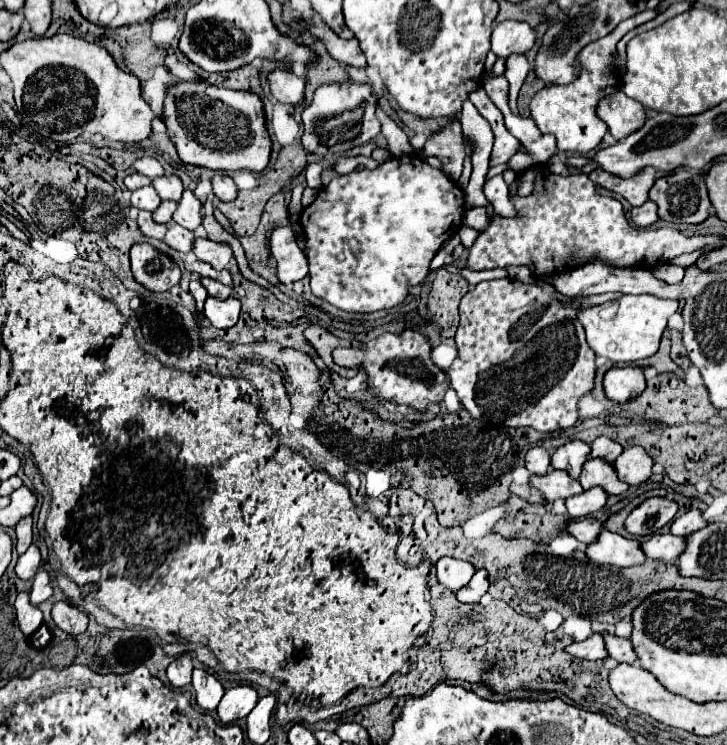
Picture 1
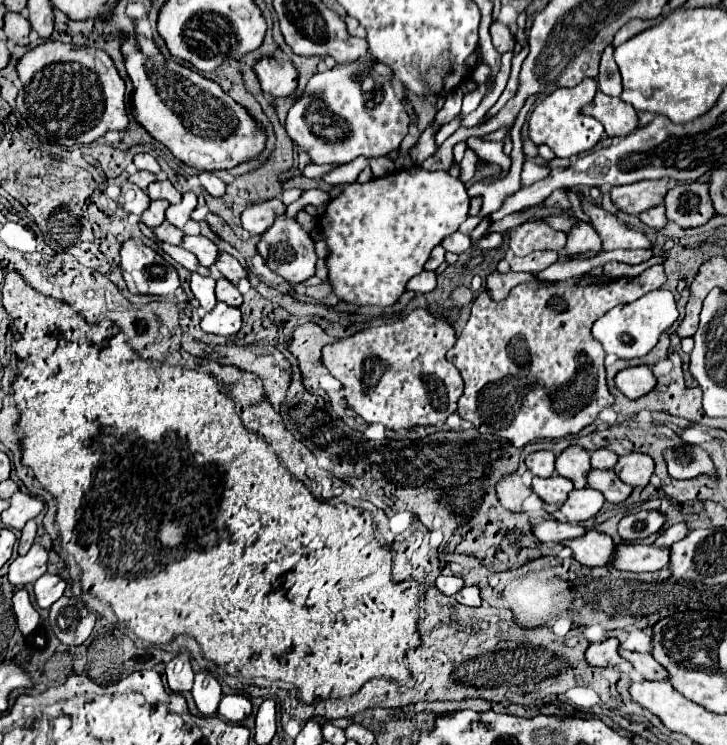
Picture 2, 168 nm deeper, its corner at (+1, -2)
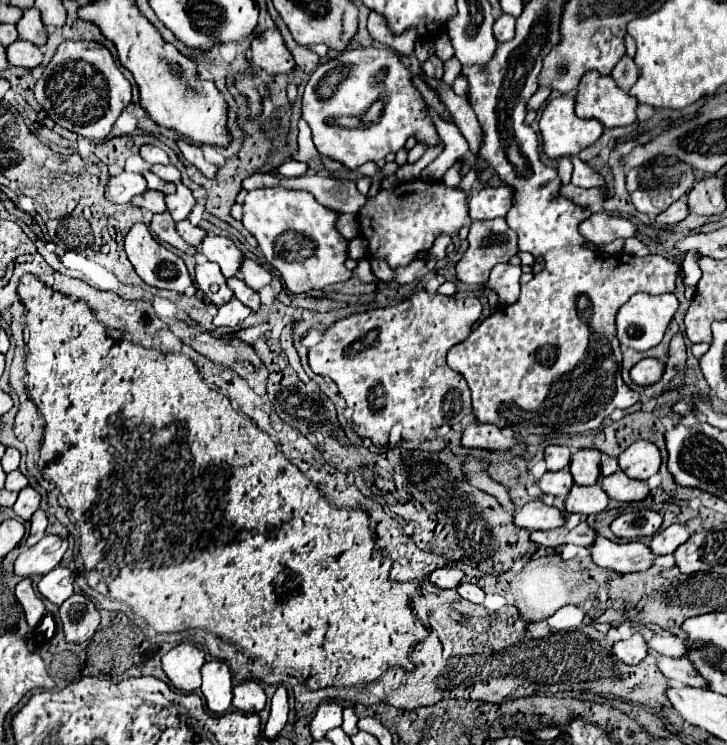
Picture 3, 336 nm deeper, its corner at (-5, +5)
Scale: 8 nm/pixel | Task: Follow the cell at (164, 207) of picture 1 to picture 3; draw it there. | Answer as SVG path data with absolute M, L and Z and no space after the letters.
M143 191L139 195L135 195L131 199L133 205L139 205L139 207L145 207L149 209L151 213L161 213L161 211L167 211L165 207L165 195L163 193L157 193L157 191Z

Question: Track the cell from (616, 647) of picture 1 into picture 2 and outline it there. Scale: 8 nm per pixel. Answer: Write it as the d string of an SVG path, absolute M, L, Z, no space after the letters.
M619 648L619 654L631 662L634 668L632 681L642 682L645 680L663 680L667 676L665 668L651 656L651 654L641 654L641 652L629 652L625 648Z

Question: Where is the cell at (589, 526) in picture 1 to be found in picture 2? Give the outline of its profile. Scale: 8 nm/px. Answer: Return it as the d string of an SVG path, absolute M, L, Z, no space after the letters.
M545 520L535 524L533 534L541 540L541 542L561 542L561 540L569 540L569 538L579 538L587 532L585 526L579 524L569 524L569 522L557 522L557 520Z

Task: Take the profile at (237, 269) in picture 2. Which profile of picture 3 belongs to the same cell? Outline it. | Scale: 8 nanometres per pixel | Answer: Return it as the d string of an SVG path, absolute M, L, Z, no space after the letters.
M251 259L245 261L245 267L241 267L241 273L243 273L243 281L255 291L269 285L271 279L273 279L273 275L267 269L263 269L259 263L255 263Z

